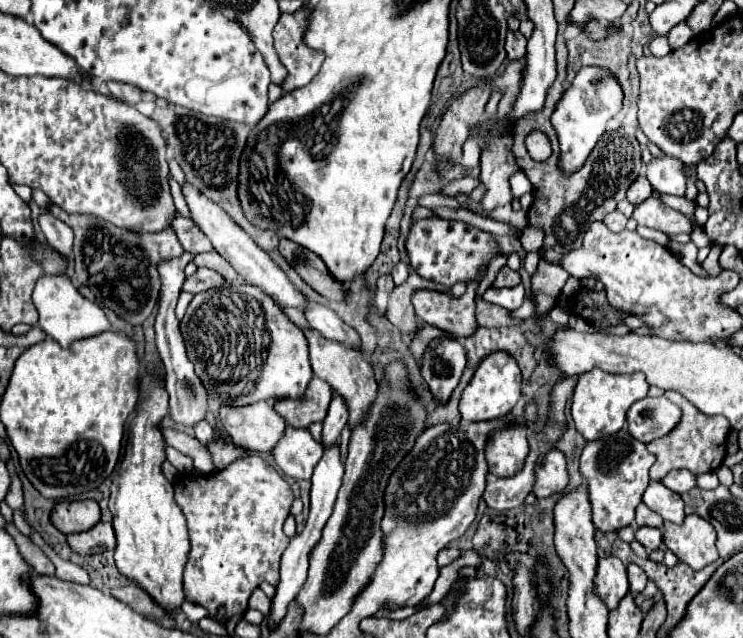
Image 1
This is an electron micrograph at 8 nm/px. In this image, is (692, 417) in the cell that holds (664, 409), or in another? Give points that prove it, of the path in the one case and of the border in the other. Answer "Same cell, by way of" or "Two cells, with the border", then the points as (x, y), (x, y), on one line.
Two cells, with the border (646, 444), (672, 433), (673, 429), (676, 429), (677, 425), (681, 422), (681, 408), (675, 405), (668, 397), (665, 397), (665, 394)

